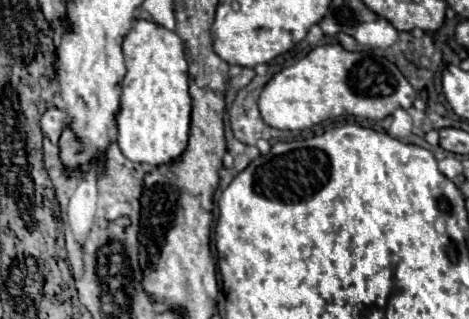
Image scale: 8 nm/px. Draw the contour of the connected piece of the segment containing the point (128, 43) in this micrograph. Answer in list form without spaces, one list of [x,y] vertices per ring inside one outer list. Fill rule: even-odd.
[[[138,20],[136,26],[126,34],[122,42],[126,74],[122,78],[122,110],[116,118],[118,122],[118,146],[122,154],[132,162],[146,162],[152,166],[162,166],[180,158],[188,144],[190,130],[190,94],[188,94],[188,64],[184,56],[184,44],[176,36],[154,22]]]

